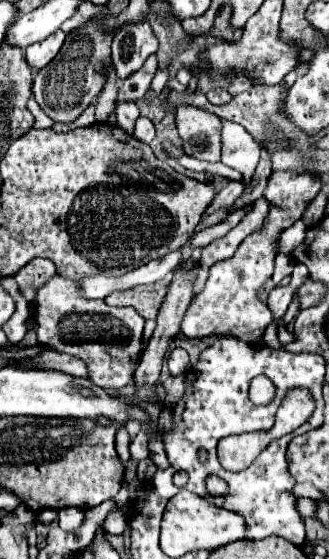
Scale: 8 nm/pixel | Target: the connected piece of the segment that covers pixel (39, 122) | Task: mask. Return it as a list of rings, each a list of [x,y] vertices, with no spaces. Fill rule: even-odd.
[[[34,97],[28,99],[26,107],[28,107],[28,111],[30,111],[34,117],[33,128],[46,129],[46,127],[52,127],[52,125],[54,125],[54,121],[52,121],[50,117],[46,117],[46,113],[40,109],[40,105],[34,101]]]

